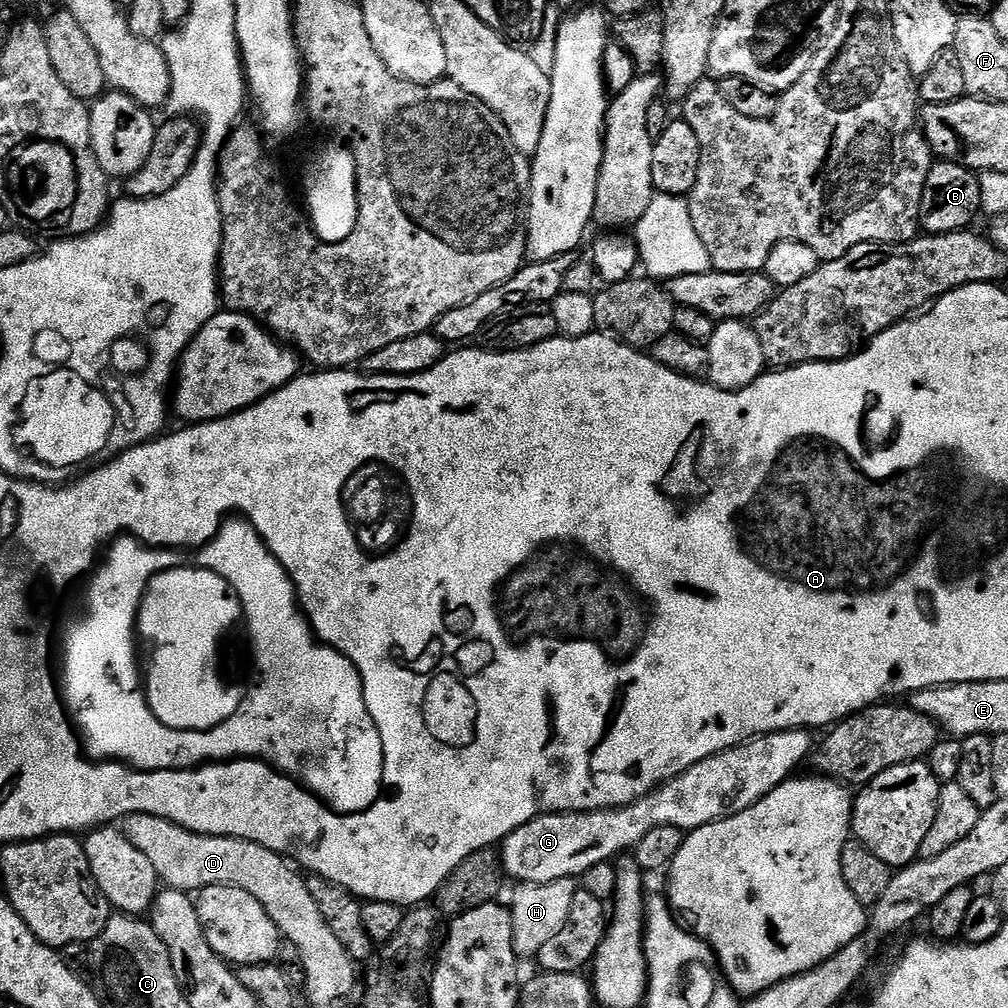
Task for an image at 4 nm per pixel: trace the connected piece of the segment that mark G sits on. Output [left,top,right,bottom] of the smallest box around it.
[498,728,814,884]

